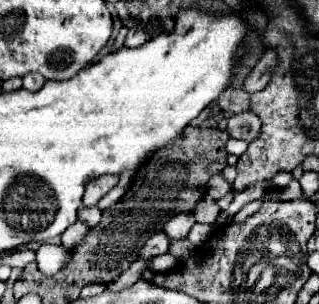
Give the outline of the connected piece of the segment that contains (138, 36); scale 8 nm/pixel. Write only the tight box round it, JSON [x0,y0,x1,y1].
[124,28,148,48]

